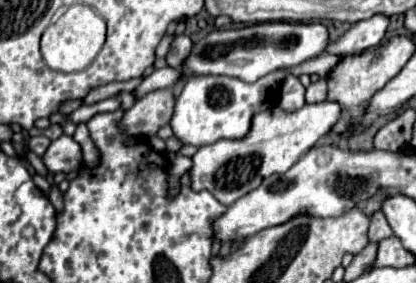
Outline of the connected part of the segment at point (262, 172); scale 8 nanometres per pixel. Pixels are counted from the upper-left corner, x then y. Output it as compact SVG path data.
M319 102L305 104L297 112L283 112L279 106L273 110L263 110L255 114L251 132L241 140L219 140L209 146L201 146L193 156L191 188L193 190L209 190L221 204L229 206L237 198L245 196L253 188L257 188L267 176L289 170L307 150L315 146L315 142L325 136L331 126L339 120L341 108L335 102Z

